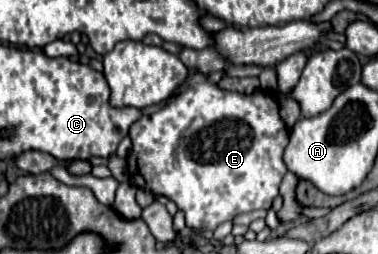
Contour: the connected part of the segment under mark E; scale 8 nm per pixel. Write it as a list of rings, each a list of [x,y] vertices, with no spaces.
[[[190,71],[188,81],[182,87],[178,87],[176,99],[170,105],[166,105],[164,109],[152,113],[152,115],[138,119],[130,129],[130,139],[132,139],[132,149],[128,153],[128,169],[130,169],[132,183],[136,183],[136,187],[140,187],[140,189],[152,191],[154,195],[162,195],[162,197],[174,201],[186,217],[186,227],[190,227],[194,233],[202,233],[208,229],[214,231],[218,225],[222,225],[224,221],[230,221],[234,215],[240,215],[240,213],[250,213],[254,209],[270,209],[272,199],[278,195],[280,181],[282,181],[284,173],[288,171],[282,161],[282,151],[288,145],[288,129],[278,115],[278,103],[274,101],[272,93],[256,91],[254,95],[242,95],[242,93],[234,93],[234,91],[224,91],[224,89],[218,89],[214,83],[210,83],[206,79],[206,75],[202,75],[198,71],[196,73]]]

